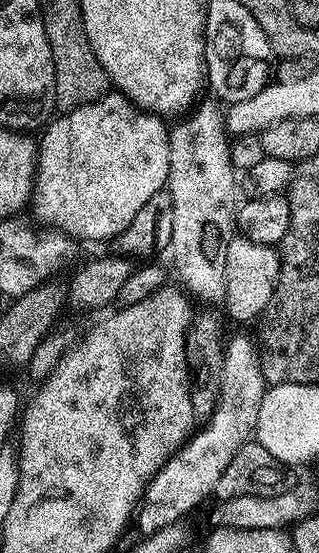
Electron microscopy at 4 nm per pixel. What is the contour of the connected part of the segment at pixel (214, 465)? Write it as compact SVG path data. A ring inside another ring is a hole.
M236 335L233 339L231 337L227 340L224 348L222 385L220 386L218 406L214 409L212 416L201 426L204 428L201 431L199 428L183 447L179 447L168 458L166 465L162 465L160 472L156 474L148 483L148 488L144 490L143 502L139 504L138 514L134 519L134 523L141 527L141 532L144 535L153 535L155 531L160 531L164 527L179 524L181 522L180 518L183 515L190 514L199 503L206 502L205 504L207 504L213 498L218 485L218 477L222 477L222 472L226 470L226 465L230 465L230 457L234 457L234 453L238 453L238 449L253 438L256 422L258 421L258 409L262 405L266 384L264 375L260 372L257 348L249 336L248 339L244 335Z

